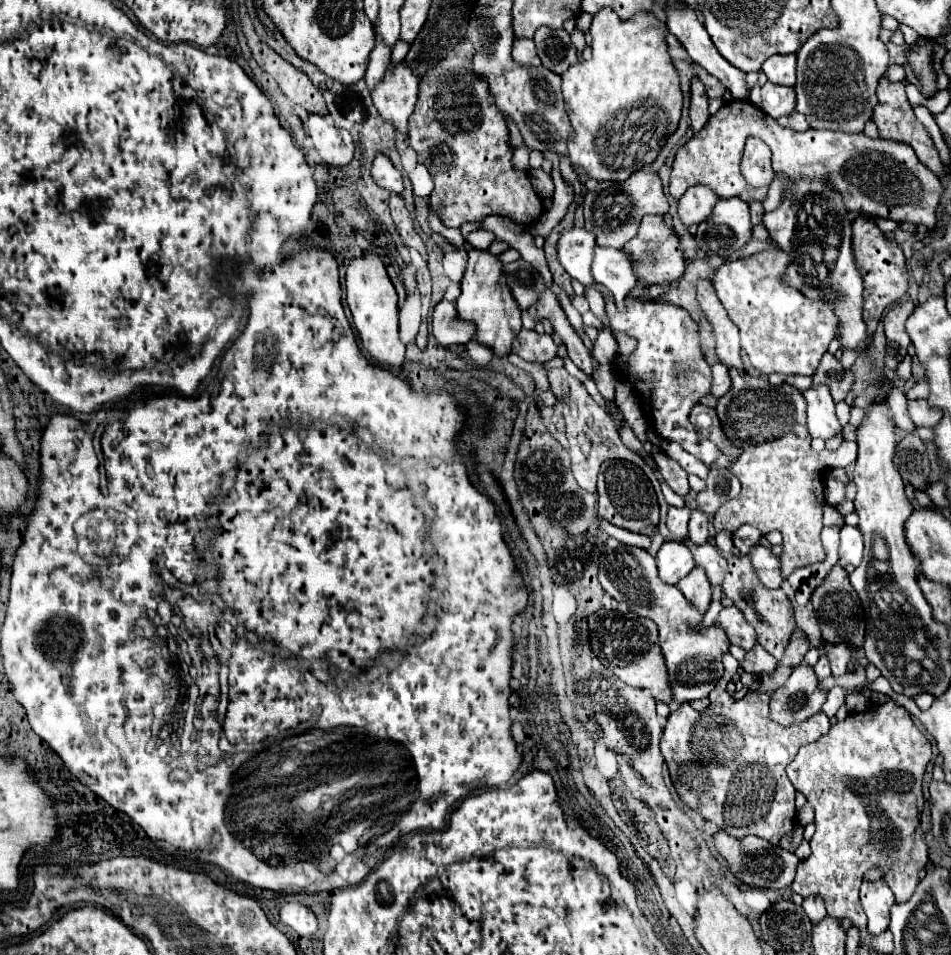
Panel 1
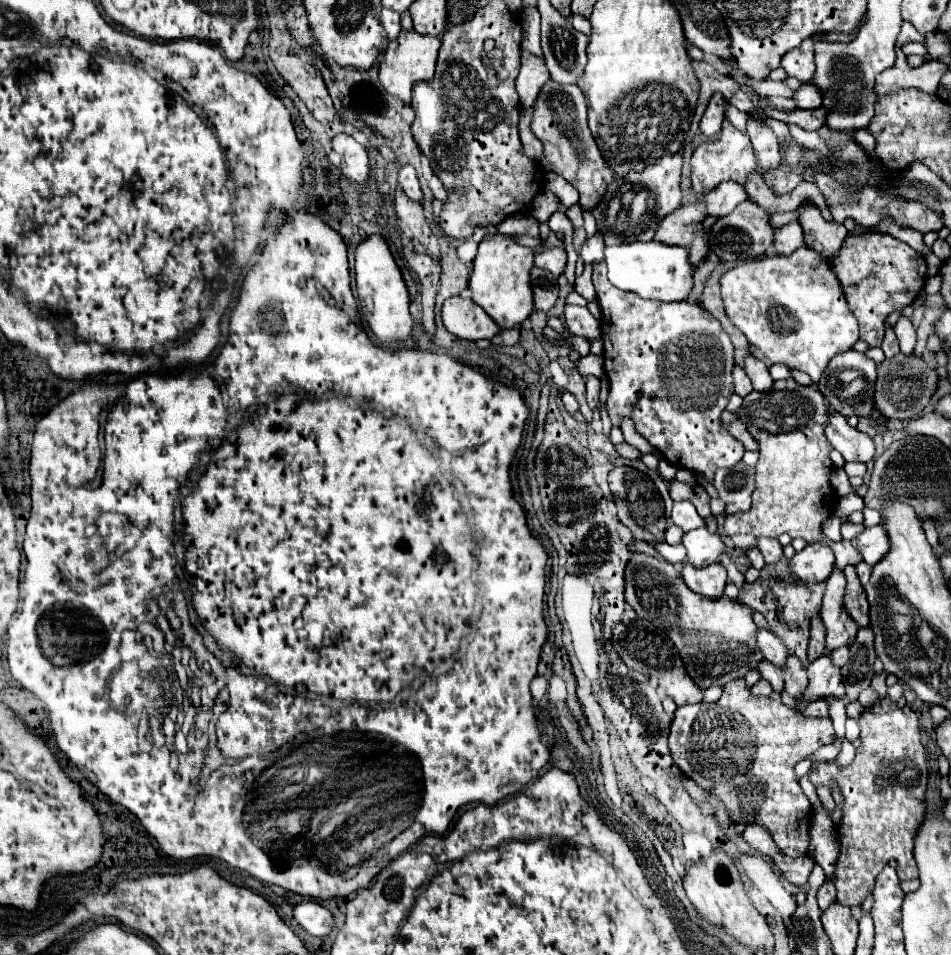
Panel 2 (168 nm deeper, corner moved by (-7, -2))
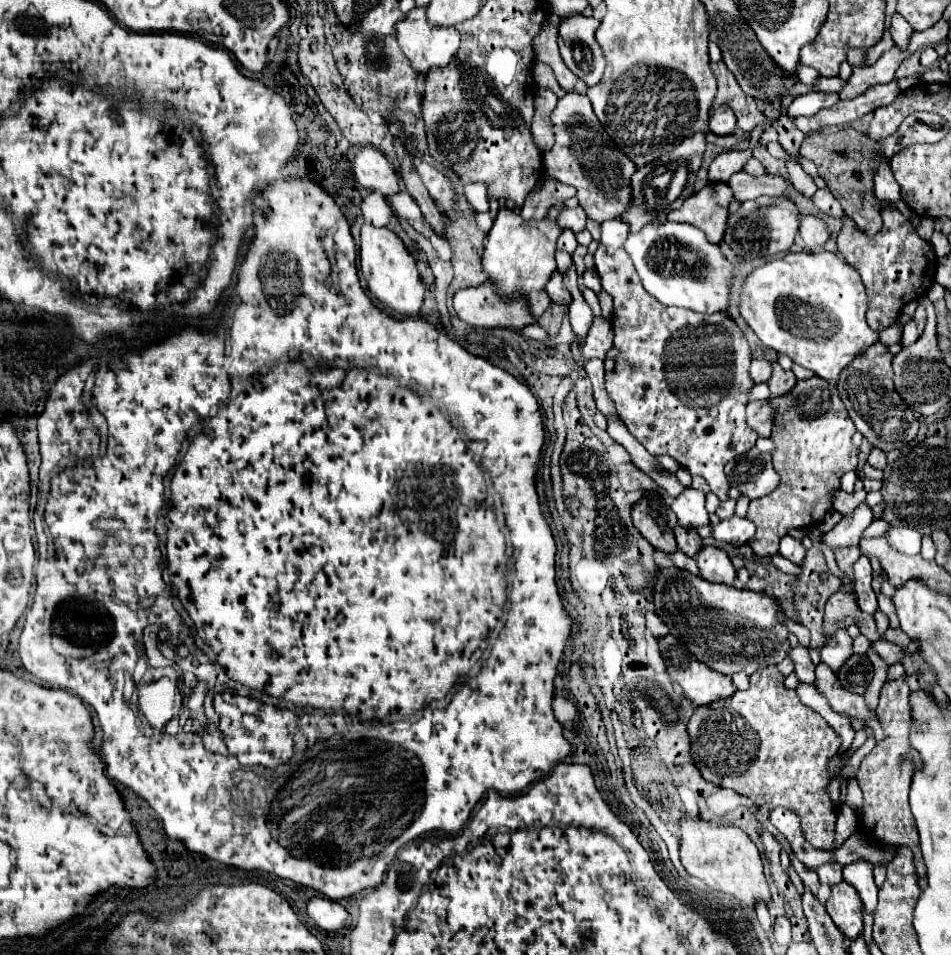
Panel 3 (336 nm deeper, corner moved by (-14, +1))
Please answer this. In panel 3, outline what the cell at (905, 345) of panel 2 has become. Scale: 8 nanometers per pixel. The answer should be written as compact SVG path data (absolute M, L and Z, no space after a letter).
M908 321L904 325L904 335L902 335L902 345L912 345L916 339L918 339L918 331L916 331L916 323L914 321Z

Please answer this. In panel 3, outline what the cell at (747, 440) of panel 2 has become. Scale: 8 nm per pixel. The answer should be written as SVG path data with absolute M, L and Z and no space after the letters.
M770 399L750 401L746 407L746 417L748 425L752 425L752 429L756 429L760 437L770 437L776 419L776 409L770 405Z

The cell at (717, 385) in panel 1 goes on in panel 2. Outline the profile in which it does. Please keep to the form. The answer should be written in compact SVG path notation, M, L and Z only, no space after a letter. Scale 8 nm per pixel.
M735 366L735 368L733 368L733 380L735 380L735 392L737 392L739 396L747 396L747 394L753 390L751 380L747 378L747 374L743 372L741 366Z

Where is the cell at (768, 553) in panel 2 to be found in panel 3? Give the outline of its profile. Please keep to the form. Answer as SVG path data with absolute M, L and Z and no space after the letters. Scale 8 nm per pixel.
M786 535L780 541L780 555L786 557L786 559L790 559L792 563L800 565L804 561L804 557L806 557L806 549L804 549L804 545L802 545L800 539L794 539L794 537Z

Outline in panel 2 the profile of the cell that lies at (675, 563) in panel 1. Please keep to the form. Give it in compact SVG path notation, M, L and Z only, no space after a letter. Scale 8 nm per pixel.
M697 528L683 534L681 544L687 550L685 564L691 564L695 568L703 568L717 562L719 554L723 552L723 542L719 534L709 534L707 528Z

